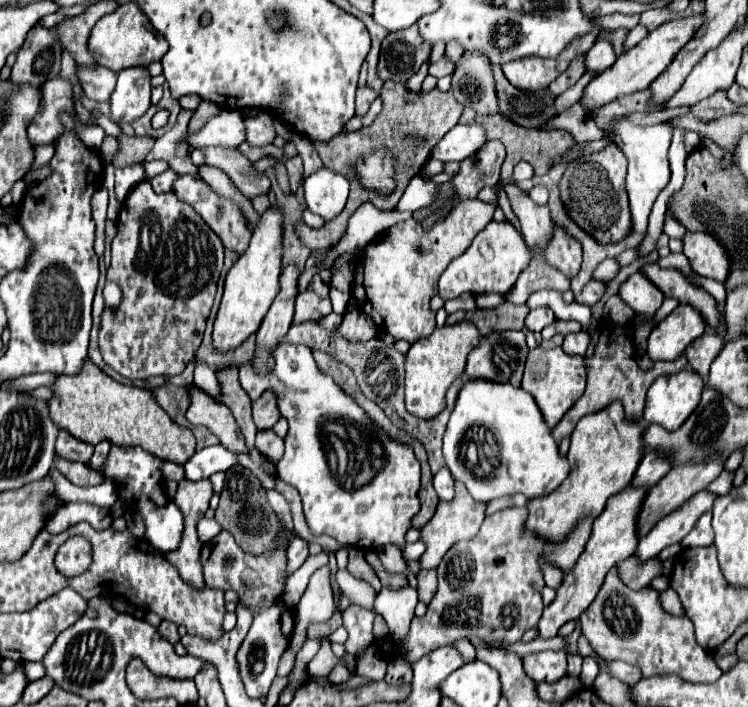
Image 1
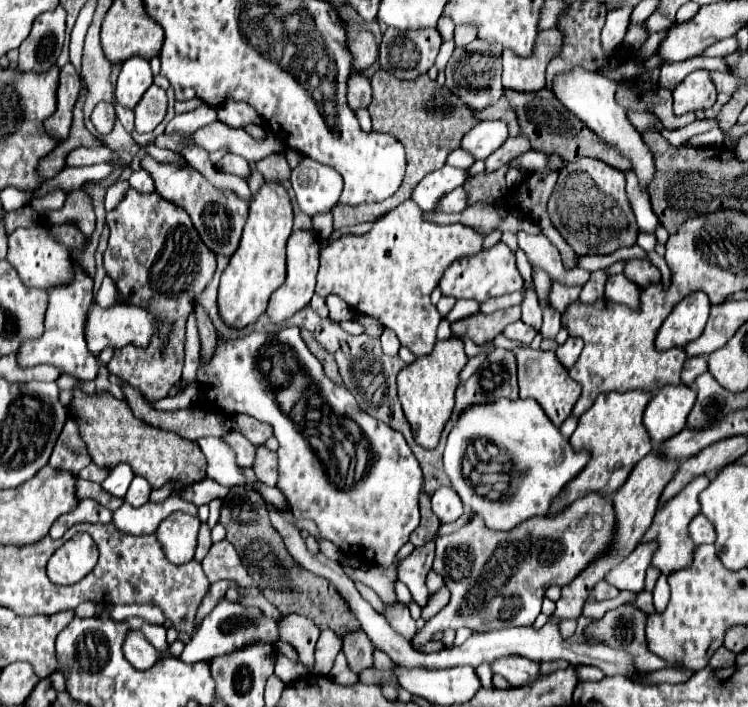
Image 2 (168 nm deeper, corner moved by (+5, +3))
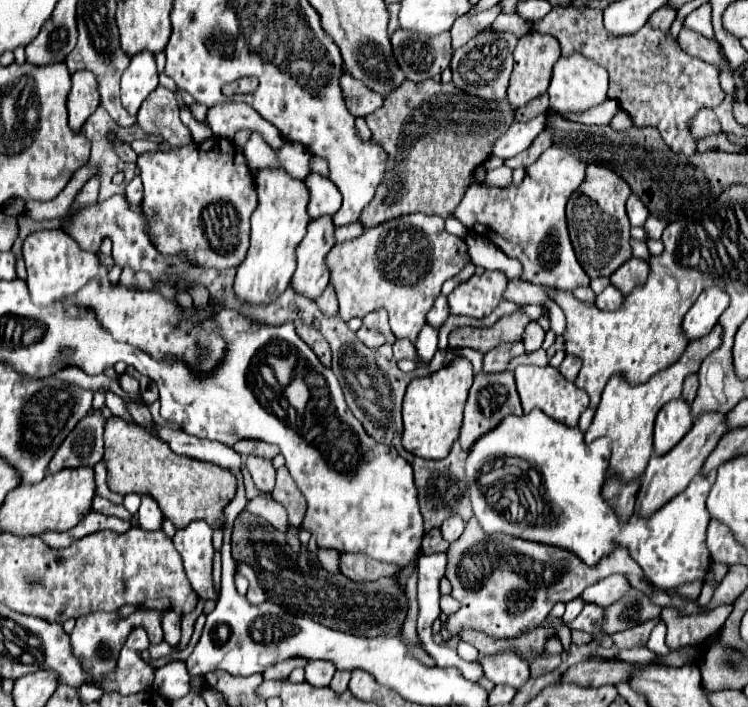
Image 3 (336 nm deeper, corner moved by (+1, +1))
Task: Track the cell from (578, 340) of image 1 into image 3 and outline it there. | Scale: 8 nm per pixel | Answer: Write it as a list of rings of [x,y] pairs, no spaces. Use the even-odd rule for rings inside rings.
[[[566,355],[564,361],[562,361],[562,365],[560,365],[560,373],[568,381],[574,381],[576,375],[578,375],[578,371],[580,371],[580,365],[582,365],[582,361],[576,355]]]

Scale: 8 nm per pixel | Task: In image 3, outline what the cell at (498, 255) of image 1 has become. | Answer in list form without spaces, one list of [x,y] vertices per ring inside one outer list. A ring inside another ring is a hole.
[[[486,271],[482,275],[472,275],[448,295],[450,313],[486,317],[502,301],[506,287],[508,277],[502,271]]]

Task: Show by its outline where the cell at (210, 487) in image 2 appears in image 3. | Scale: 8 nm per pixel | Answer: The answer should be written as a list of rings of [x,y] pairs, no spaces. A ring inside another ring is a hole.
[[[254,497],[246,503],[246,509],[252,513],[262,515],[272,527],[276,527],[278,531],[284,531],[288,527],[288,519],[286,519],[286,511],[280,503],[276,501],[266,501],[262,497]]]

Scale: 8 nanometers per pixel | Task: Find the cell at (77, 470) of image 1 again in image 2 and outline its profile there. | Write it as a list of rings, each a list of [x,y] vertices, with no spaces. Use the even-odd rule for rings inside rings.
[[[78,479],[76,481],[76,491],[78,491],[78,497],[80,499],[94,499],[94,501],[98,501],[100,505],[104,505],[104,507],[108,507],[108,509],[112,509],[112,511],[116,511],[122,503],[124,503],[124,499],[114,499],[110,493],[106,493],[98,483],[90,483],[90,481],[84,481],[84,479]]]

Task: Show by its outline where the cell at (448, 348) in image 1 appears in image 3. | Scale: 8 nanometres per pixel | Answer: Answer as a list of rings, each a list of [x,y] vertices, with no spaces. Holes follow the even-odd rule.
[[[456,357],[450,365],[426,377],[414,377],[404,397],[404,435],[402,443],[422,459],[442,459],[448,455],[462,425],[462,411],[472,387],[472,363]]]

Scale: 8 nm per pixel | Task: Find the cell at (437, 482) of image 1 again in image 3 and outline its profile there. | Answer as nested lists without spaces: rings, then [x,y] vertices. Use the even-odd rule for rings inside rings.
[[[452,513],[448,519],[444,519],[444,523],[442,523],[440,531],[442,531],[444,539],[454,541],[454,539],[458,539],[458,535],[462,535],[464,527],[466,527],[466,523],[462,521],[462,517],[460,517],[460,515],[456,515],[456,513]]]

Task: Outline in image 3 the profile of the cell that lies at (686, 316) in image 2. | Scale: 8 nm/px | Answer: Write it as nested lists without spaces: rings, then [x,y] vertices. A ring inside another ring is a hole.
[[[710,287],[702,291],[702,295],[696,299],[696,303],[688,309],[684,321],[682,321],[682,333],[688,341],[694,341],[698,337],[708,335],[708,331],[718,323],[718,317],[728,307],[728,295],[720,287]]]

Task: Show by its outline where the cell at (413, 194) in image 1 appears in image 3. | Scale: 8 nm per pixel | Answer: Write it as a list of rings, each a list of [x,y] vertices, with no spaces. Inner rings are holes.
[[[550,147],[526,169],[526,177],[518,187],[508,185],[500,189],[488,185],[470,185],[454,215],[468,229],[488,237],[506,255],[520,259],[526,281],[564,291],[586,287],[590,285],[590,277],[576,259],[564,213],[566,199],[584,179],[584,169],[586,165],[580,159],[574,159],[574,155],[564,153],[558,147]]]

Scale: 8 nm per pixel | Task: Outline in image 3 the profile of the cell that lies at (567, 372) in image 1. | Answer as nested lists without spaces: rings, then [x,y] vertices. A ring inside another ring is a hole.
[[[518,365],[514,369],[514,373],[516,373],[516,385],[518,385],[518,393],[520,393],[520,399],[522,399],[524,413],[530,413],[534,407],[538,407],[548,417],[552,417],[552,419],[556,419],[556,421],[560,421],[568,427],[578,425],[578,419],[580,419],[582,411],[586,411],[586,407],[588,407],[586,391],[578,389],[574,383],[564,379],[562,373],[552,365],[546,365],[546,367]]]

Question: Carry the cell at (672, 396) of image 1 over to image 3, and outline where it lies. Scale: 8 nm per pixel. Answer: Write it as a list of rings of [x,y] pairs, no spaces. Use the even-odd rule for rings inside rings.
[[[684,399],[668,401],[656,415],[654,425],[654,453],[670,451],[694,425],[690,403]]]

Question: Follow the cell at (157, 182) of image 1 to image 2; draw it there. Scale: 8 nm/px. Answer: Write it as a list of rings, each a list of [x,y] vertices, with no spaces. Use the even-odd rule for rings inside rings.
[[[140,169],[140,171],[134,171],[134,173],[130,175],[128,183],[130,183],[130,187],[136,189],[138,193],[154,193],[154,183],[152,183],[150,175],[148,175],[146,171],[142,171],[142,169]]]

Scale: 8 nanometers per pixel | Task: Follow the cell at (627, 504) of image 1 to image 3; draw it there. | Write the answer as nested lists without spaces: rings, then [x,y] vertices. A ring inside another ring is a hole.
[[[702,415],[702,419],[694,421],[692,429],[684,435],[684,439],[676,447],[672,447],[666,455],[652,455],[644,475],[640,477],[640,489],[636,495],[634,513],[646,519],[652,513],[656,513],[662,505],[666,505],[672,497],[676,497],[680,491],[684,491],[688,483],[700,473],[702,463],[706,461],[710,451],[716,447],[724,431],[726,431],[724,415]]]

